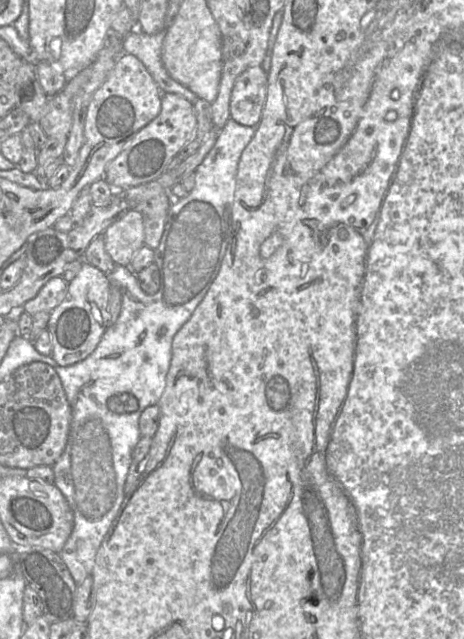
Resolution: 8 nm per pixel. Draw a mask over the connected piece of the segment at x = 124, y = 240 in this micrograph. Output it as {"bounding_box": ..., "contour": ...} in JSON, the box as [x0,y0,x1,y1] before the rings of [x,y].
{"bounding_box":[103,209,145,266],"contour":[[[135,209],[125,212],[104,231],[103,238],[116,266],[130,266],[135,252],[145,245],[144,216]]]}

